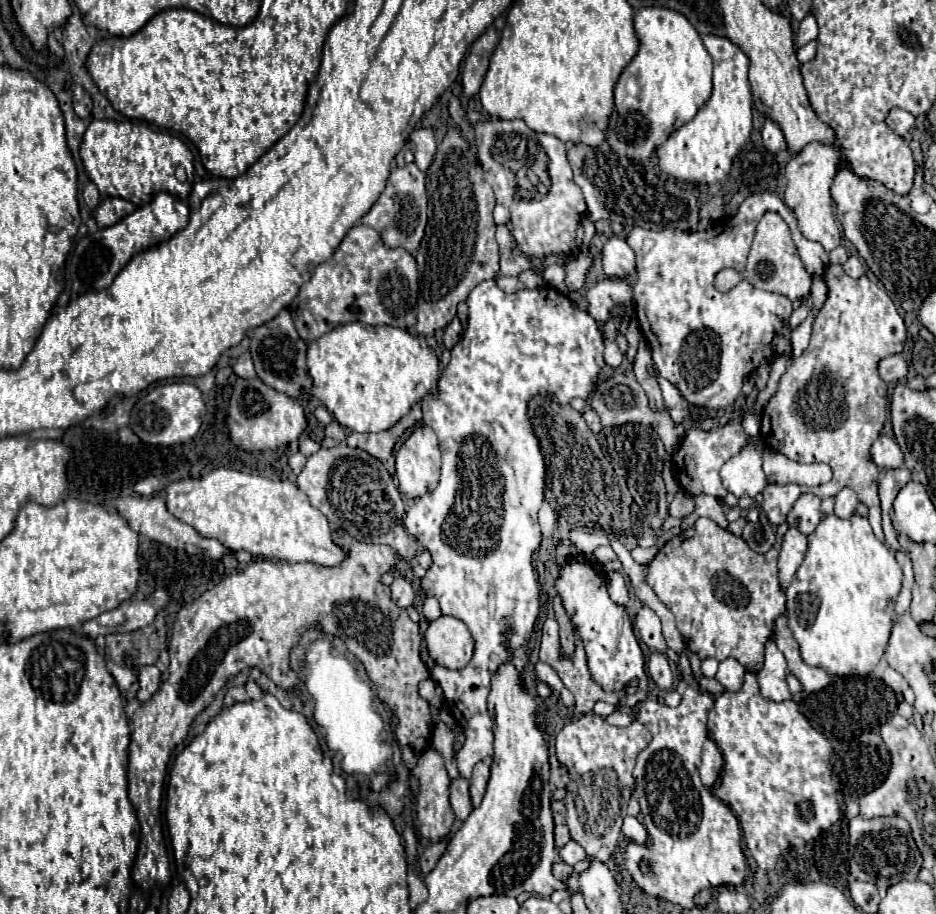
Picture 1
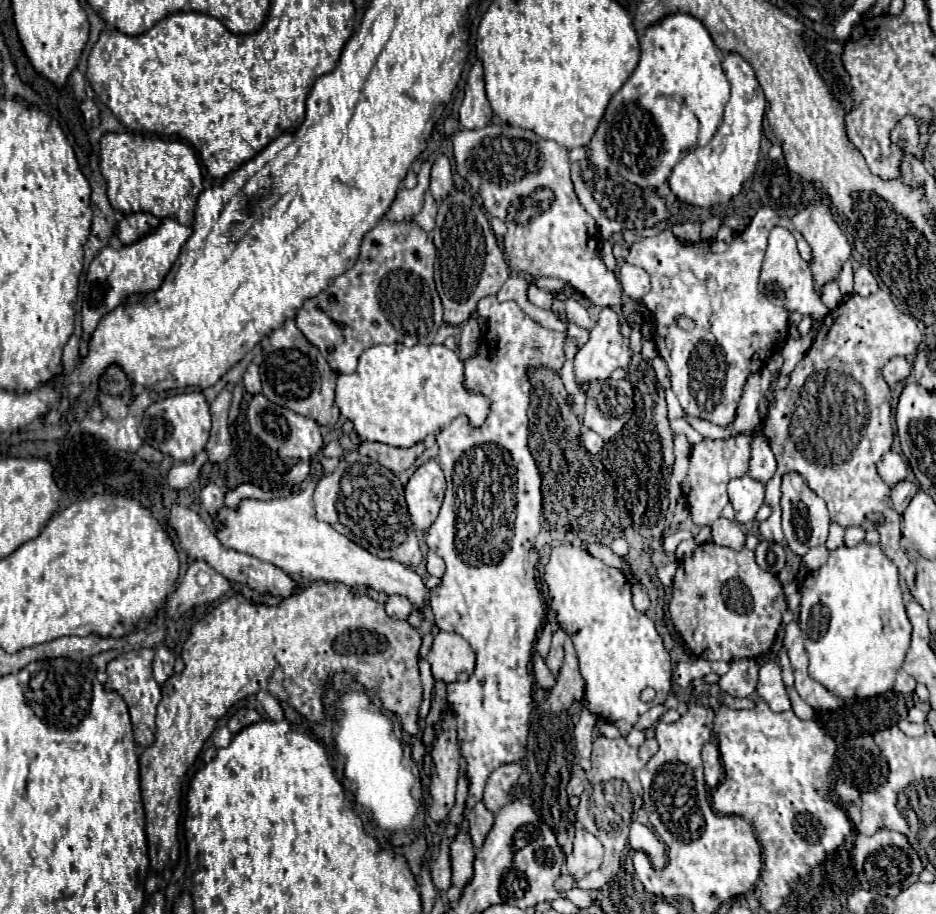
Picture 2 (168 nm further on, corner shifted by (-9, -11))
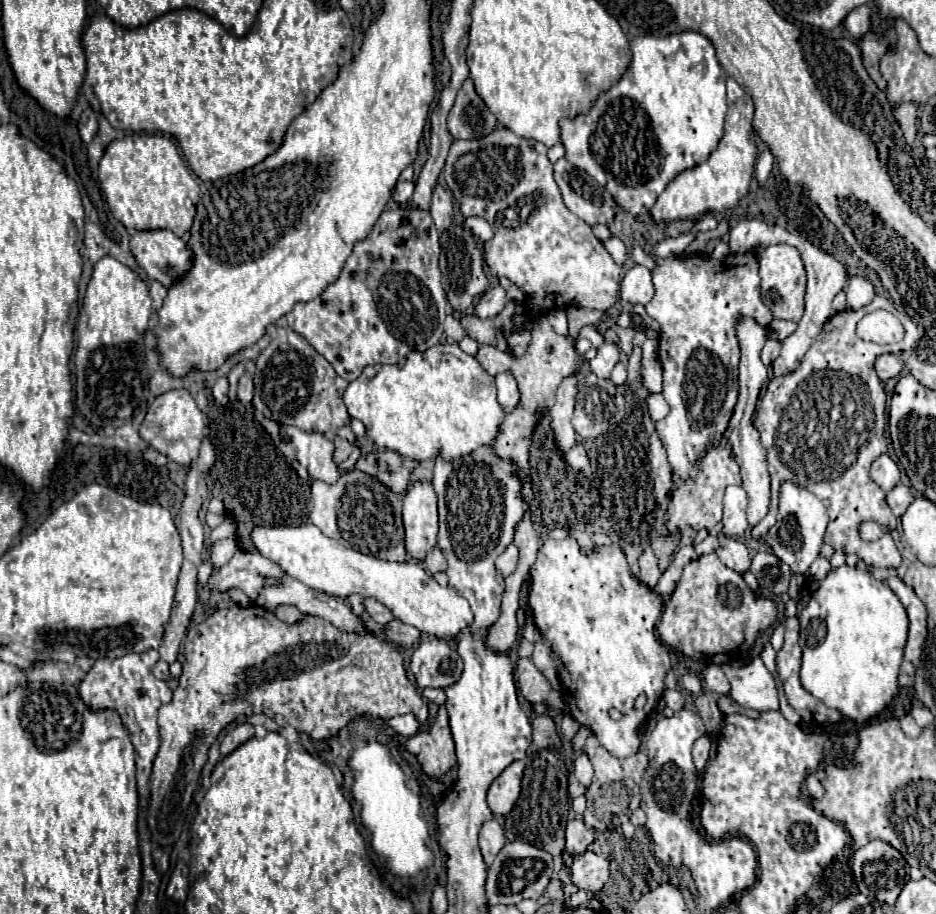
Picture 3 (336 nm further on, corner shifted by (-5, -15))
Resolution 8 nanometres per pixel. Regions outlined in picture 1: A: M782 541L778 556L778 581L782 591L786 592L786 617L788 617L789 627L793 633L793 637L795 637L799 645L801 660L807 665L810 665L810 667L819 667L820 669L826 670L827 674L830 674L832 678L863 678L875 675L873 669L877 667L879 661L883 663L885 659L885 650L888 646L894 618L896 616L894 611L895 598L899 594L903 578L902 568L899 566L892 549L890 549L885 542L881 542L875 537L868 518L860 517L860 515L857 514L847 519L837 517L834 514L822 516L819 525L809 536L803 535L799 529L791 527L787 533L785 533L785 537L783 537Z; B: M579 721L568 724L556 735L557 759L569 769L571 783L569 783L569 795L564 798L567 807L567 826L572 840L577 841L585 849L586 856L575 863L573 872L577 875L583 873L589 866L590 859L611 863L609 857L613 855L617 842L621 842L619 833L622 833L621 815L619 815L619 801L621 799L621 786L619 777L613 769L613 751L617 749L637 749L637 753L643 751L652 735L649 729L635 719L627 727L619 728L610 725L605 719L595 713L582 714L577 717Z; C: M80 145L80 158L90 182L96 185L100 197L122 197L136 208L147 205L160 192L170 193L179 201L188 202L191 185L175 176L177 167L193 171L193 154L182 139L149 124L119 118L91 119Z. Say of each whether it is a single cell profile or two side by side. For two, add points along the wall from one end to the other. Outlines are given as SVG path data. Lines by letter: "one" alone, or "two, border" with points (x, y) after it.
A: two, border (808, 536), (807, 548), (803, 554), (803, 559), (796, 568), (786, 591)
B: one
C: one

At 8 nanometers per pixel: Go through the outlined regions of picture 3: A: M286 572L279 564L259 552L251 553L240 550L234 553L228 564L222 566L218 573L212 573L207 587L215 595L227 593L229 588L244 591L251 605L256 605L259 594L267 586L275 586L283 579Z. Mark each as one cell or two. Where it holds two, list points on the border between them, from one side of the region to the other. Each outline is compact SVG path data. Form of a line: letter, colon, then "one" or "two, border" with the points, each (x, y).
A: one

